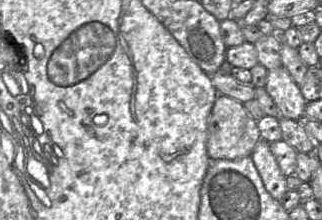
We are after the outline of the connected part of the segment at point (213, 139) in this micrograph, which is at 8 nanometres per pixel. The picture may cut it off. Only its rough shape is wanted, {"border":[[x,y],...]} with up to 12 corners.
{"border":[[218,95],[209,116],[211,161],[250,156],[261,140],[243,103]]}

